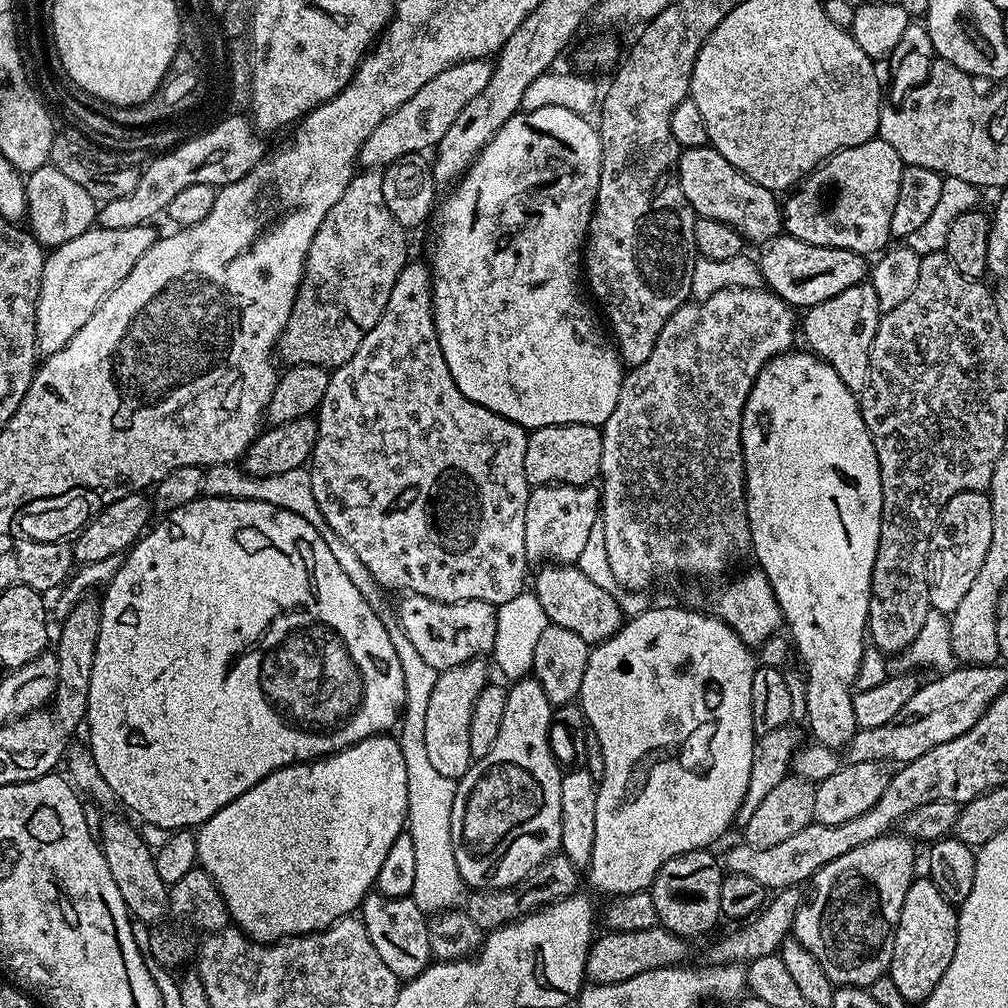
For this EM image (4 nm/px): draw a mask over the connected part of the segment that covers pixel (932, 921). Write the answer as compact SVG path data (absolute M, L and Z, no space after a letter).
M927 878L913 879L910 890L906 890L906 902L902 902L902 914L898 918L898 926L894 934L894 950L892 951L891 978L898 991L907 1002L919 1002L927 998L938 986L938 978L946 974L946 966L950 966L950 958L954 958L954 946L958 938L958 912L954 905L942 895L938 886Z

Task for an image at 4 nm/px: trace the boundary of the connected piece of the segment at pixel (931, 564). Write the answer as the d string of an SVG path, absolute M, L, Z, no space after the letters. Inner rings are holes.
M962 491L947 503L940 512L938 523L931 532L930 542L927 548L927 596L931 609L945 614L956 611L958 604L965 598L980 574L985 562L986 553L990 548L992 538L992 512L991 502L985 491Z

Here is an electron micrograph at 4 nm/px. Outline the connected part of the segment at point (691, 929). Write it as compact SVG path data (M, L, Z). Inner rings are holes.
M708 850L683 852L681 856L670 858L670 862L658 870L650 891L659 927L693 938L702 935L711 924L721 922L719 898L725 873L721 861L717 857L715 860L710 853Z

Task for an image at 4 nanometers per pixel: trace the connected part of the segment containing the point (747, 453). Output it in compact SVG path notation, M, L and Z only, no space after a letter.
M789 350L783 352L780 356L775 356L774 359L768 361L767 364L761 368L758 378L752 383L750 394L744 403L742 410L742 420L740 422L740 445L742 446L742 454L744 455L744 497L746 498L746 506L748 507L748 528L752 532L752 539L750 541L751 551L756 551L755 562L759 570L764 572L766 578L769 580L770 586L773 588L773 594L780 604L781 614L783 616L783 623L786 625L787 635L790 637L791 643L794 645L795 655L804 663L804 676L808 681L804 684L804 712L808 715L808 728L812 731L811 739L817 744L825 744L827 748L835 748L837 750L843 749L848 741L852 739L853 734L858 730L858 723L856 724L856 708L852 705L852 696L848 693L848 687L852 684L852 679L860 672L860 663L864 660L864 632L868 628L868 603L872 597L872 571L874 570L874 562L876 561L876 551L878 550L878 542L880 541L880 515L882 514L882 482L880 481L880 467L878 466L878 458L876 451L872 445L872 439L868 433L866 422L860 413L860 405L857 397L852 391L844 385L838 378L838 374L834 374L834 370L825 360L821 360L819 356L813 356L807 350Z

